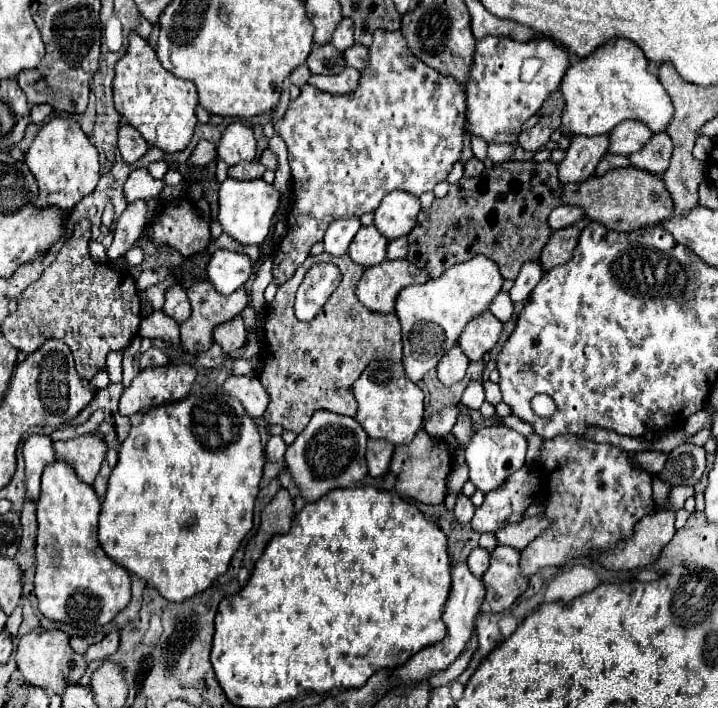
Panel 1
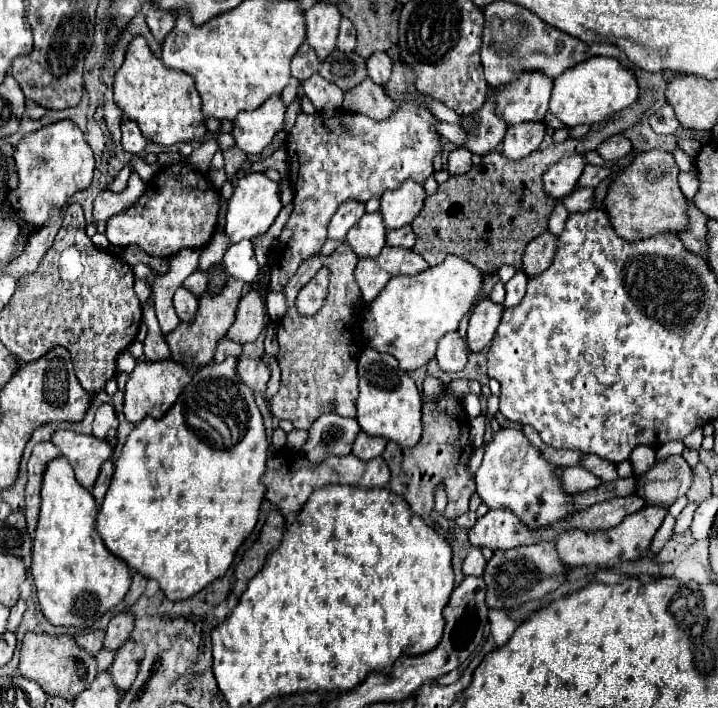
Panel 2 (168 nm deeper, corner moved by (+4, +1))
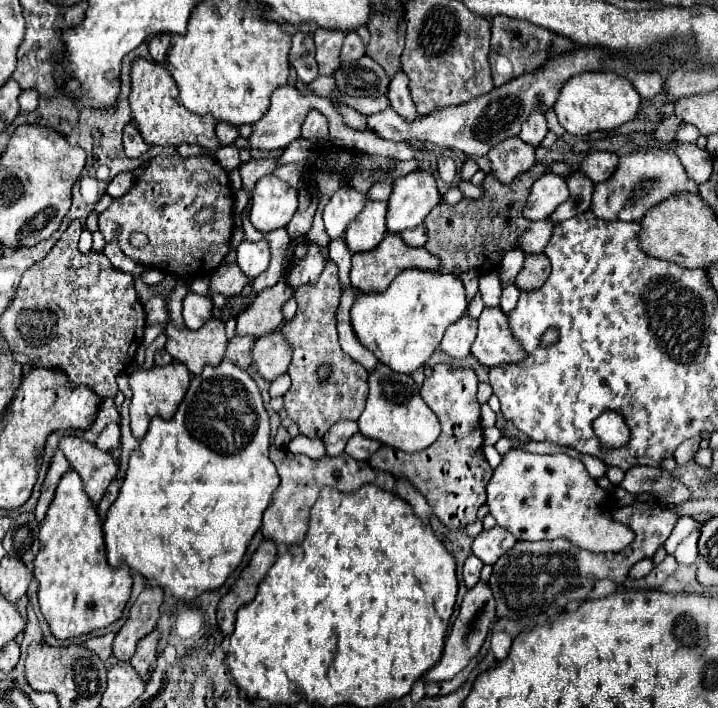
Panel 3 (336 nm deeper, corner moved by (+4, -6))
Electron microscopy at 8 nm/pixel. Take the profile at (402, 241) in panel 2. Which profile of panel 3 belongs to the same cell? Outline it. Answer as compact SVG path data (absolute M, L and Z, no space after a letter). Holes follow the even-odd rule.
M416 226L416 228L412 228L412 230L400 232L400 238L402 238L408 246L424 246L426 240L428 240L422 226Z

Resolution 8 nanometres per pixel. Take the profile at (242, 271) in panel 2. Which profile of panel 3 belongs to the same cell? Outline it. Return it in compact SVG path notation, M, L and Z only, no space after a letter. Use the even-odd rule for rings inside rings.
M260 240L260 242L240 242L240 246L236 248L236 264L240 266L240 270L248 276L248 278L256 278L258 274L262 274L268 268L270 262L270 250L268 250L268 242Z

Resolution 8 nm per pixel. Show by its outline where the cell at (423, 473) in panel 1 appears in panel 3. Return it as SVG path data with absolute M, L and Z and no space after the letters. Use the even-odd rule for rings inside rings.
M438 364L430 378L424 380L420 394L430 410L438 416L442 432L438 440L422 452L408 454L390 446L382 446L368 460L372 468L380 468L396 474L396 478L408 480L430 504L432 512L448 528L464 528L476 520L478 508L486 502L484 486L492 476L492 468L482 454L482 426L480 426L480 402L476 398L478 378L470 368L450 368Z

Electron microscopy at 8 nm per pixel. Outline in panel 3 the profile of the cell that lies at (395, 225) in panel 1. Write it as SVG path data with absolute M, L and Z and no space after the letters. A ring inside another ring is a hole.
M416 170L400 176L388 198L388 232L398 234L402 230L420 226L436 204L440 204L440 192L430 172Z

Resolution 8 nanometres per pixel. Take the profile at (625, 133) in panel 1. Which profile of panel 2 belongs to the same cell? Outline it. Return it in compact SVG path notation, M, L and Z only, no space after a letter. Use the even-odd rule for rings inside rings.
M612 135L610 139L606 139L604 143L600 143L600 147L596 149L596 153L606 159L606 161L618 161L622 159L628 151L632 149L632 143L624 137L624 135Z

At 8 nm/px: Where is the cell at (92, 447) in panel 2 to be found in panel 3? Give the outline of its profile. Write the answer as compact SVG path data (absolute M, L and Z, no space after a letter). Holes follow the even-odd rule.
M76 436L60 438L58 448L64 452L72 470L76 470L80 474L88 498L94 504L98 504L102 500L110 480L118 472L116 460L108 452L98 450L94 444L82 440L82 438L76 438Z

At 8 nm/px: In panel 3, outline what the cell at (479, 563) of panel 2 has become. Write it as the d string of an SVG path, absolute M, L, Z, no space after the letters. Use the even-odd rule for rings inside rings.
M468 556L468 560L464 562L464 568L462 568L462 578L464 578L464 584L466 588L472 588L478 580L480 580L480 570L482 570L482 562L476 558L476 556Z

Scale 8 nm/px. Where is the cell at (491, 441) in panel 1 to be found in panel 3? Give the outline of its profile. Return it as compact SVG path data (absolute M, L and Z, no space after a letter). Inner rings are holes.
M512 448L502 456L500 466L494 470L490 482L486 484L486 494L488 494L488 508L490 514L496 518L496 522L512 532L516 540L528 540L528 542L538 542L538 540L554 540L554 538L566 538L570 540L576 548L588 550L588 552L622 552L628 548L636 534L632 532L630 526L616 522L608 512L606 512L606 490L602 490L594 478L586 472L584 464L580 460L570 458L568 454L550 454L550 456L540 456L540 454L530 454L518 448Z

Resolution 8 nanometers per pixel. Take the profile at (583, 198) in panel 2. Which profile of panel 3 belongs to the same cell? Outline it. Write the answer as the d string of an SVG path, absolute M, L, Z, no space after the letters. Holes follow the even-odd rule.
M632 152L620 158L616 172L602 184L594 186L592 194L592 214L600 220L630 220L636 222L652 204L672 196L674 192L684 190L684 182L688 182L686 172L678 158L670 152ZM628 172L628 176L624 174Z

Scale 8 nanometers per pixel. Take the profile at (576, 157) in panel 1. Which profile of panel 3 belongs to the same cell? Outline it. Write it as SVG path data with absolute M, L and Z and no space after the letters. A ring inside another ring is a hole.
M546 172L532 186L532 192L530 192L530 198L526 204L526 216L530 220L550 218L552 212L564 200L568 200L568 196L570 196L570 192L566 186L566 178Z

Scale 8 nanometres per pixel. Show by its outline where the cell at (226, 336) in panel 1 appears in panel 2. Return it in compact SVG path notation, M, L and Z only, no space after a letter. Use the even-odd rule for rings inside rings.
M258 291L246 293L240 301L242 305L236 309L236 319L228 329L226 337L244 345L258 339L258 335L268 323L268 309L264 295L260 295Z

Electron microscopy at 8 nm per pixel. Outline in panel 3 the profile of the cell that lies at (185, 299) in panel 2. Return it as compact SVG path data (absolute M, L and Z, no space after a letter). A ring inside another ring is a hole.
M188 292L182 300L182 318L190 330L198 330L212 316L212 300L208 296L200 296Z

